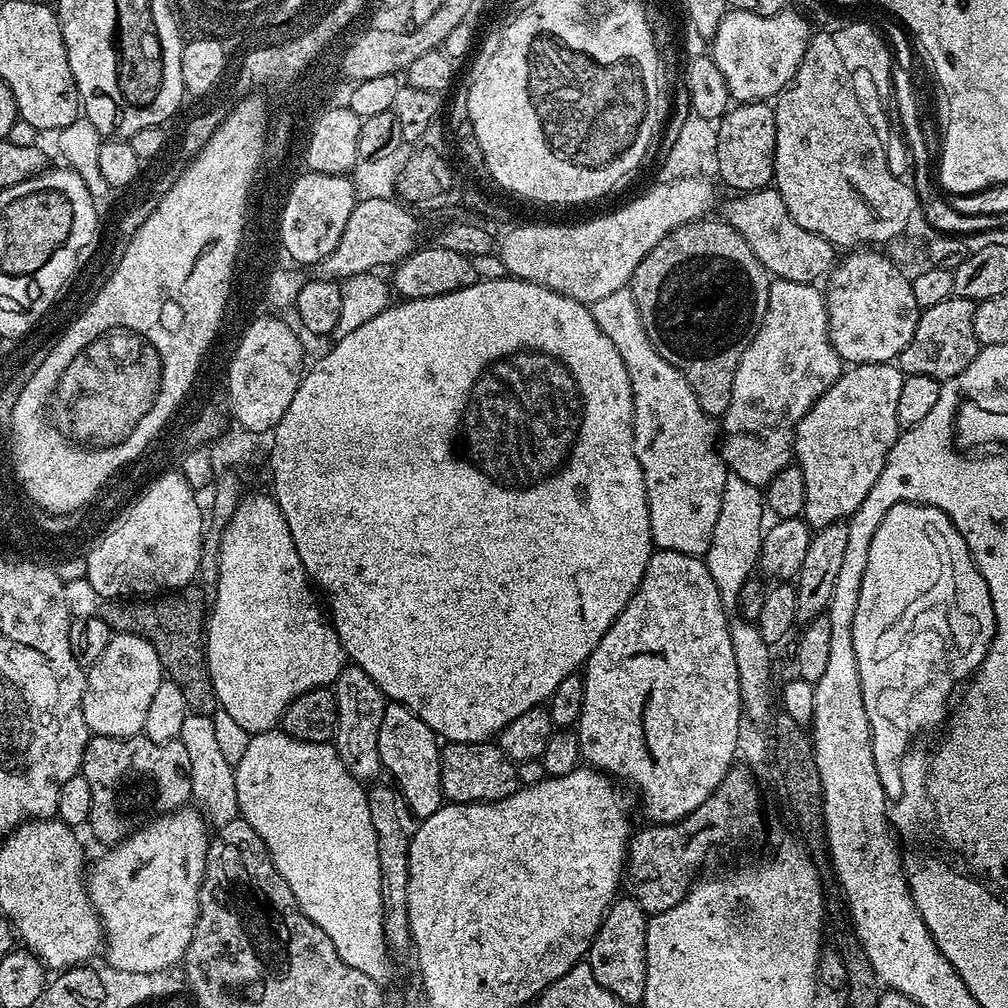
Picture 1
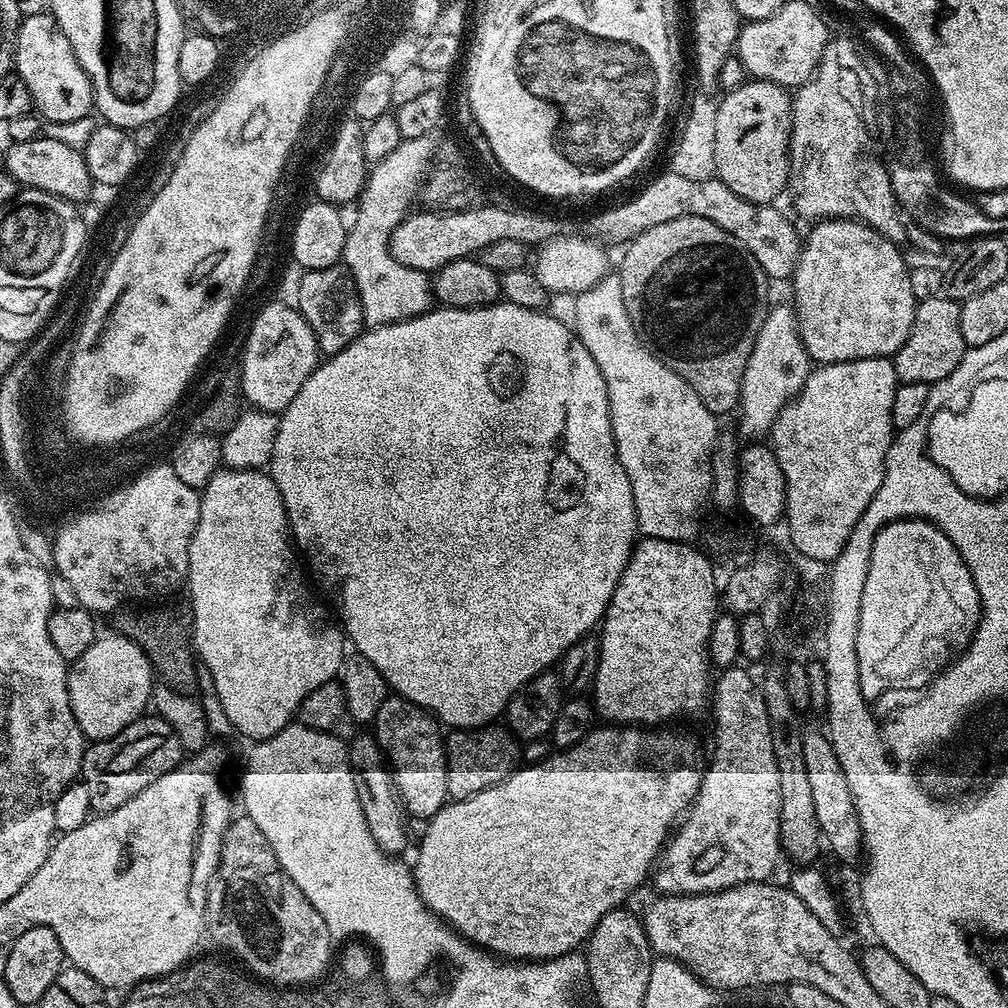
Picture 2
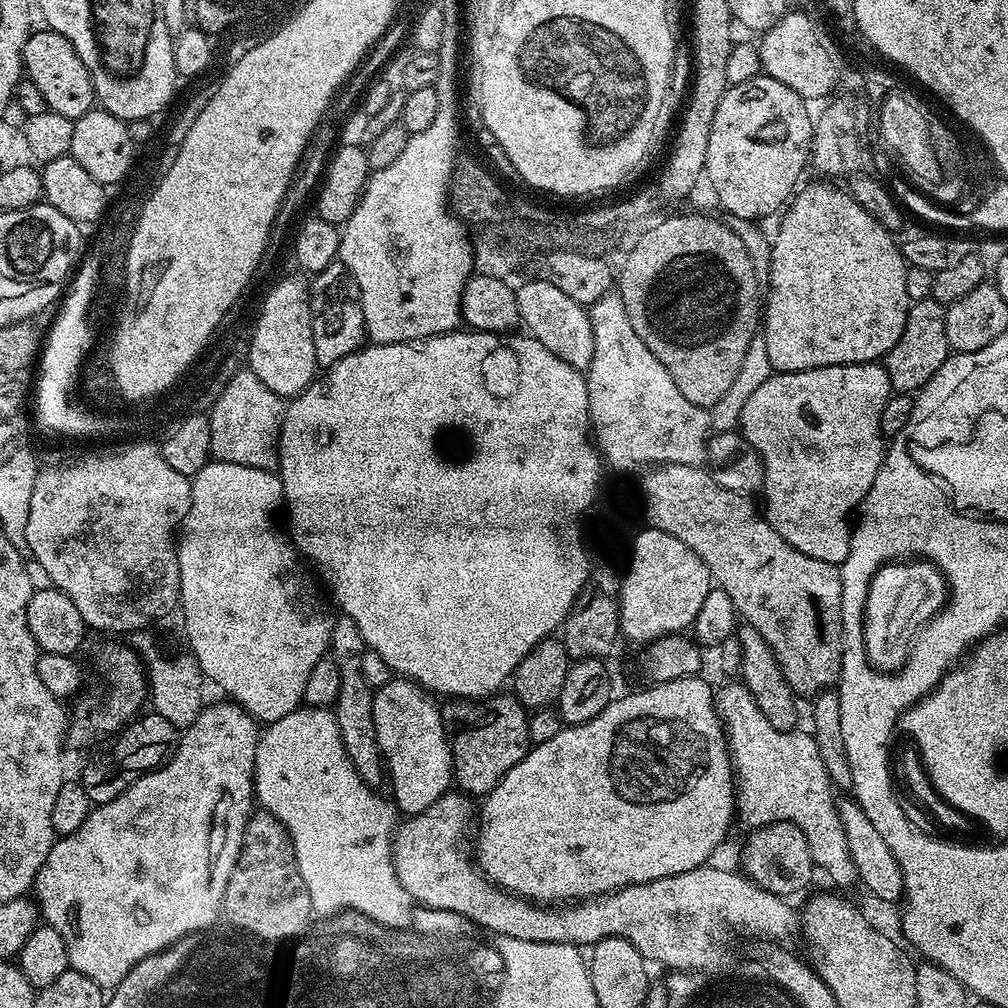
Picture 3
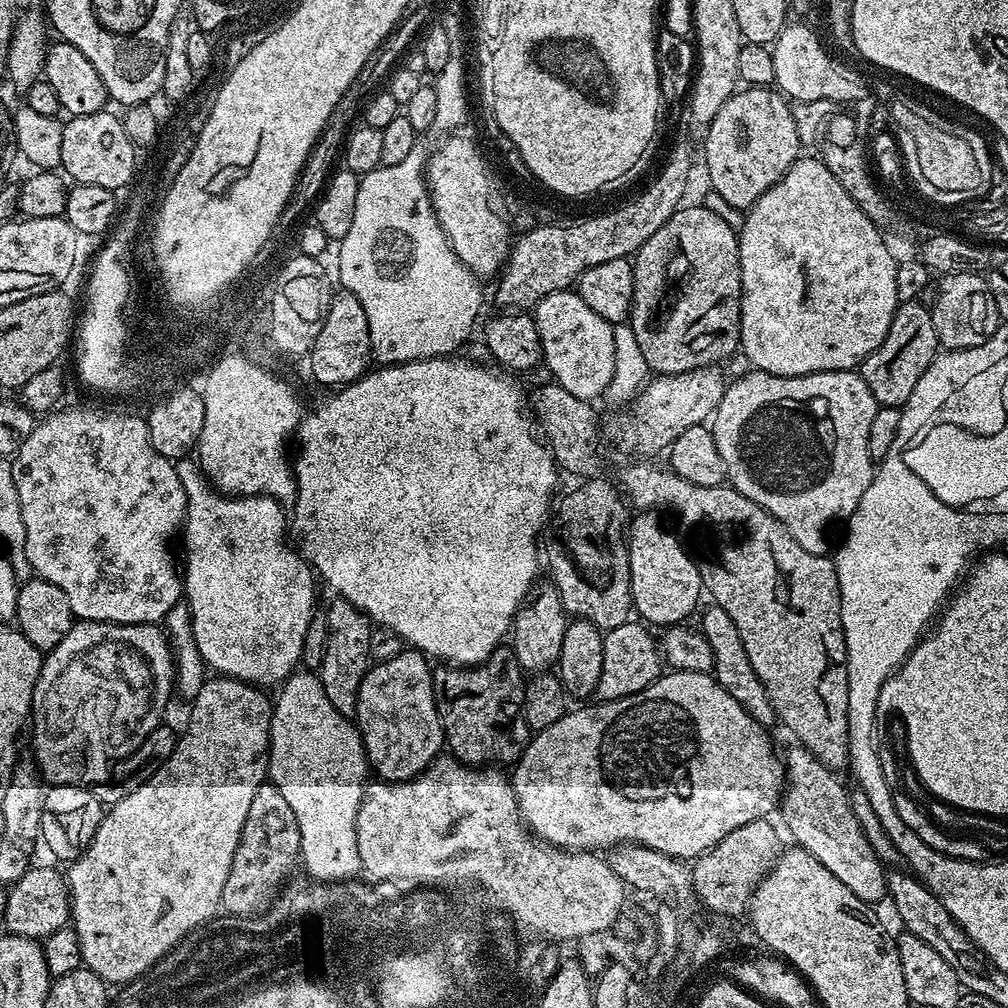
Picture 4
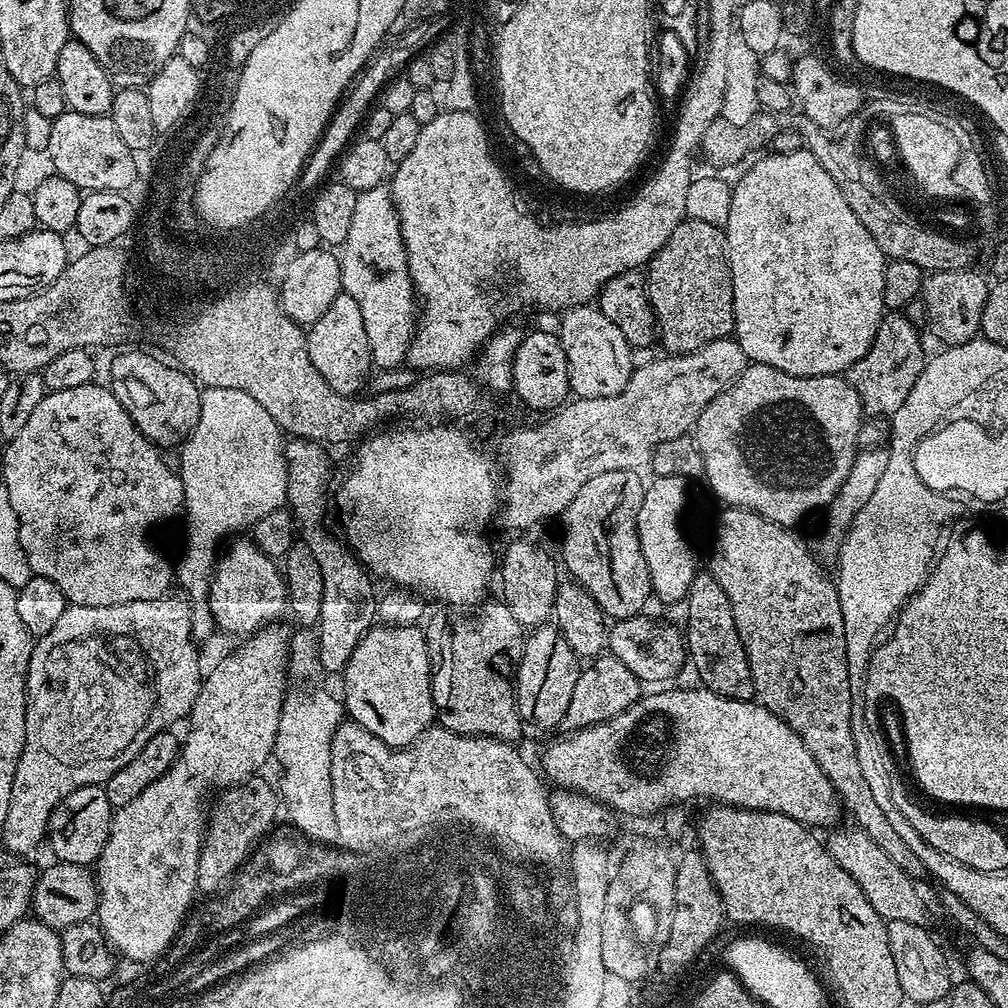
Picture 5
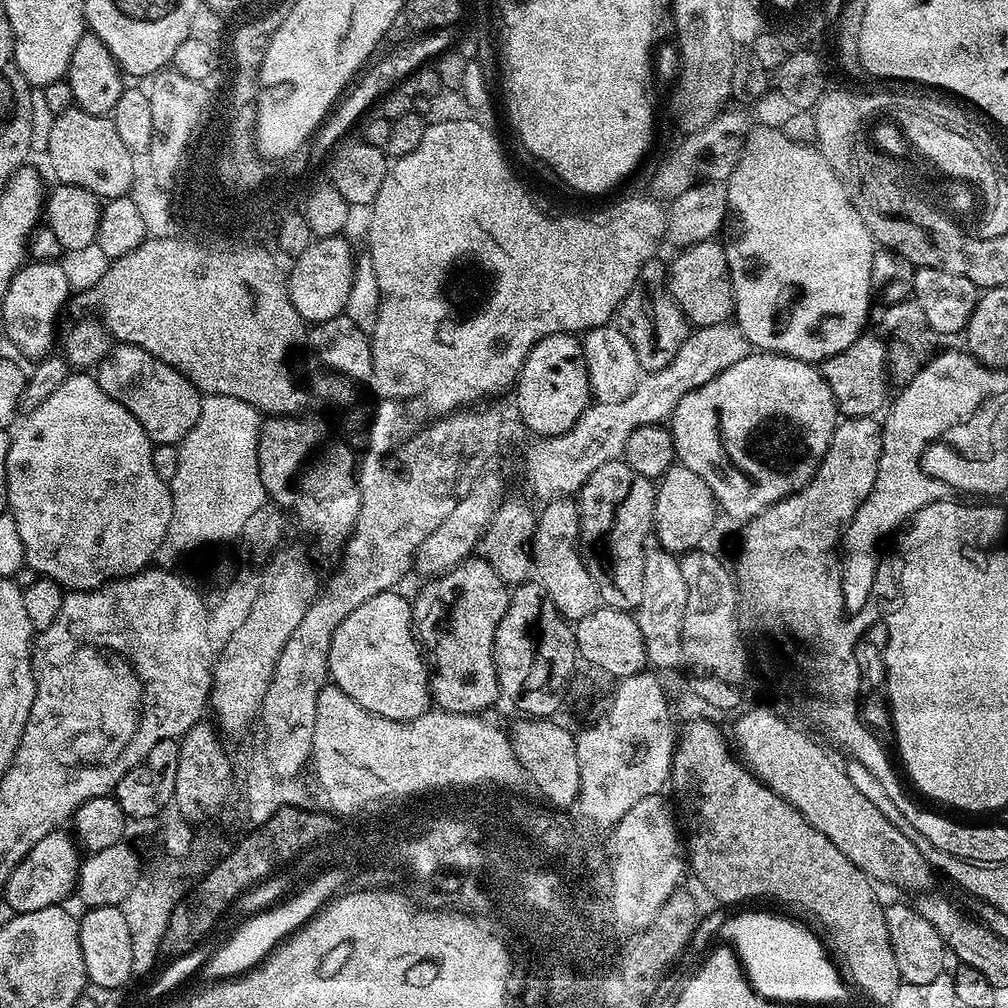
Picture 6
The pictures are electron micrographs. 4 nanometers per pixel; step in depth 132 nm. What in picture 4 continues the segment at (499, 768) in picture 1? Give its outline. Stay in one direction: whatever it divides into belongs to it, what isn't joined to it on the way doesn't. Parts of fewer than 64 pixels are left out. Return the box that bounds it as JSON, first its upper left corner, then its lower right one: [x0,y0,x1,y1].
[432,647,530,766]

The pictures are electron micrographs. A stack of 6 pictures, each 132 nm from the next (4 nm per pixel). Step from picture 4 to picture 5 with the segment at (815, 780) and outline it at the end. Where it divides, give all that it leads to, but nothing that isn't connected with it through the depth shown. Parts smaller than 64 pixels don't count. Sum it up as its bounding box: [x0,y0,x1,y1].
[826,826,928,925]

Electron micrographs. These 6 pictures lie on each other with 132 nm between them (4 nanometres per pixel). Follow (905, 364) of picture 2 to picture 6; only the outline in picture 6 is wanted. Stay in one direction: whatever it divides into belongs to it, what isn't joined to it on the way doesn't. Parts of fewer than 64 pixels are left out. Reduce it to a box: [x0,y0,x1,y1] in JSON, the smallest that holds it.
[819,330,890,417]

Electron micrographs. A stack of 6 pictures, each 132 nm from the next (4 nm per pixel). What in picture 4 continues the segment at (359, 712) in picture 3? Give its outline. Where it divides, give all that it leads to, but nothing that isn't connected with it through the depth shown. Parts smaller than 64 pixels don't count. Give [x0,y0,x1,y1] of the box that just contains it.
[318,598,374,718]

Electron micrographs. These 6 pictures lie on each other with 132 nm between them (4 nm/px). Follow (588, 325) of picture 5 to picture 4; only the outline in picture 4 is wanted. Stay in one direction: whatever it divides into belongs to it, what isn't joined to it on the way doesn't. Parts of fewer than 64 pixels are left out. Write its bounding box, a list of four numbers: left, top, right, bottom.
[534,290,614,402]

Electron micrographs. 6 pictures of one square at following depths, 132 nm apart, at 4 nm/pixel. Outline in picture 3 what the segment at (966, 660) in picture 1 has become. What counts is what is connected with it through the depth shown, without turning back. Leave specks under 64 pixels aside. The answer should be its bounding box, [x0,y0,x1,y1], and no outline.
[864,558,949,674]

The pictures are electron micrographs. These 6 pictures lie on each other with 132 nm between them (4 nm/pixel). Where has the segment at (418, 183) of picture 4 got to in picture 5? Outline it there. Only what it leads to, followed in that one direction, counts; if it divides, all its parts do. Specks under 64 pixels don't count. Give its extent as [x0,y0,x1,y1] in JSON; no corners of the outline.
[339,186,418,368]

